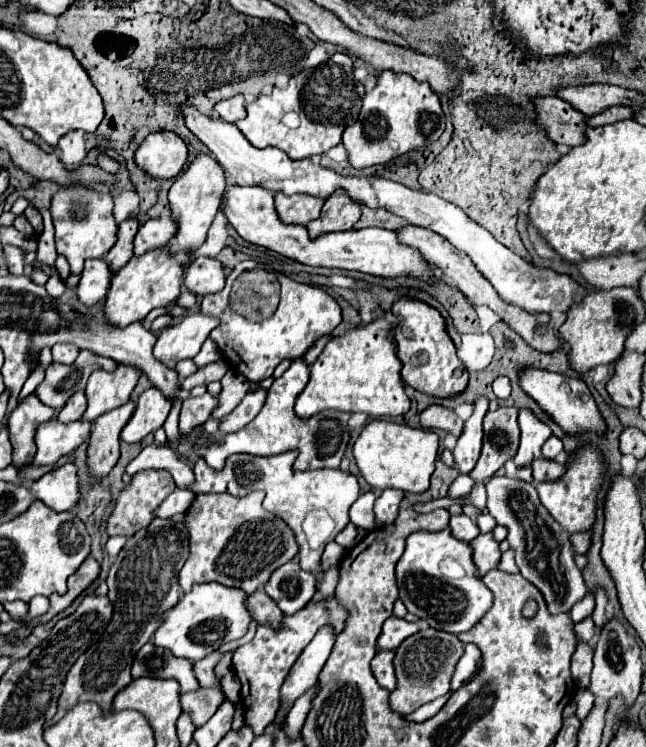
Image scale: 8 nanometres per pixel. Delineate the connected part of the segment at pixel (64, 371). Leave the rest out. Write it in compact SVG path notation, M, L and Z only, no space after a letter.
M80 350L80 356L76 358L76 362L72 366L64 366L64 364L54 362L46 370L46 378L36 388L36 394L44 404L60 410L74 392L86 388L88 376L94 370L112 372L116 368L118 368L116 360L98 356L94 352L88 352L88 350Z

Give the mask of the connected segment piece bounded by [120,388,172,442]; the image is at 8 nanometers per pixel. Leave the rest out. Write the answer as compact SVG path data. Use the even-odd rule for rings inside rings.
M150 388L142 392L136 400L134 414L124 426L120 438L124 442L140 442L146 434L158 430L164 424L170 408L172 408L172 402L164 398L164 394L158 388Z

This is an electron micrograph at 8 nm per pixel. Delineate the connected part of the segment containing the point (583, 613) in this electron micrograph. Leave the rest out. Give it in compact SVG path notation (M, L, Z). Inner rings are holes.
M586 592L586 596L572 606L570 614L572 614L572 620L574 620L574 622L580 622L582 618L590 616L592 610L594 610L594 594L592 594L592 592Z

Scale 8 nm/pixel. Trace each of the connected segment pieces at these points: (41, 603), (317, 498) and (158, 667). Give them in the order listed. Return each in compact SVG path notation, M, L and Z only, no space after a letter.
M36 596L30 600L30 612L24 620L32 620L32 618L38 618L42 614L46 614L50 608L50 598L48 596Z
M297 450L292 452L284 452L268 458L260 458L260 456L250 456L250 454L232 454L226 460L224 470L214 470L206 464L204 458L200 458L194 466L194 474L196 474L196 482L192 484L192 490L196 494L204 494L204 492L230 492L234 496L244 496L252 490L264 490L266 498L264 498L264 508L276 516L280 516L294 532L296 542L300 546L300 568L308 570L316 576L318 586L324 580L324 570L322 570L322 552L324 546L320 546L318 550L312 550L306 542L306 534L302 530L302 522L306 518L308 512L312 510L326 510L328 516L336 522L334 532L330 534L330 540L336 538L336 534L340 530L344 530L344 526L350 522L348 510L350 506L358 500L360 496L360 486L358 486L358 478L350 472L342 472L342 470L332 470L332 468L322 468L322 470L312 470L312 472L298 472L292 468L294 460L298 456Z
M148 642L134 658L132 676L148 676L148 678L174 678L180 684L180 694L194 692L200 688L198 678L194 674L194 664L188 658L172 656L170 650L158 648Z

